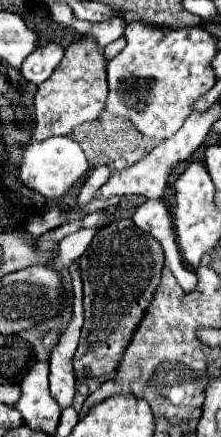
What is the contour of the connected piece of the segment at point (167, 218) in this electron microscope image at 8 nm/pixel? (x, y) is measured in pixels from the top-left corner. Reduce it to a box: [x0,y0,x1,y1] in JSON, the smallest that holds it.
[133,199,197,291]

